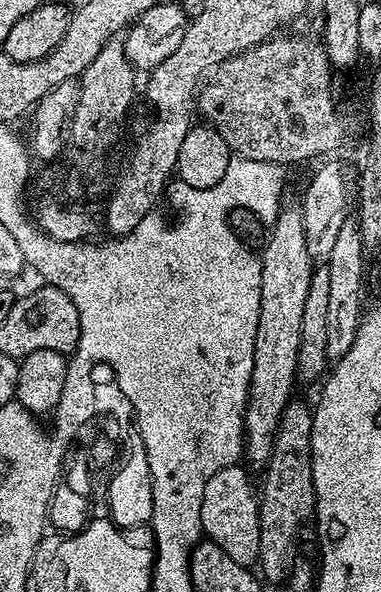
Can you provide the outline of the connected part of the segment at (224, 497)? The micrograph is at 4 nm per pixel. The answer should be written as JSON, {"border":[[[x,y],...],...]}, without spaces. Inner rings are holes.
{"border":[[[243,465],[226,467],[205,485],[205,497],[201,497],[201,525],[203,535],[212,543],[216,543],[237,565],[254,568],[259,561],[259,495],[257,487],[251,484]]]}

